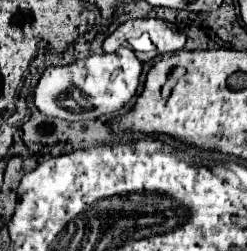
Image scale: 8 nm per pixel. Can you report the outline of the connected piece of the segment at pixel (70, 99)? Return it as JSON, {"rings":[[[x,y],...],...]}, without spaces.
{"rings":[[[120,47],[114,53],[90,55],[86,59],[78,59],[72,65],[48,67],[34,89],[34,103],[42,113],[66,121],[98,119],[102,115],[110,117],[118,113],[136,95],[140,75],[142,75],[142,63],[130,49]]]}

